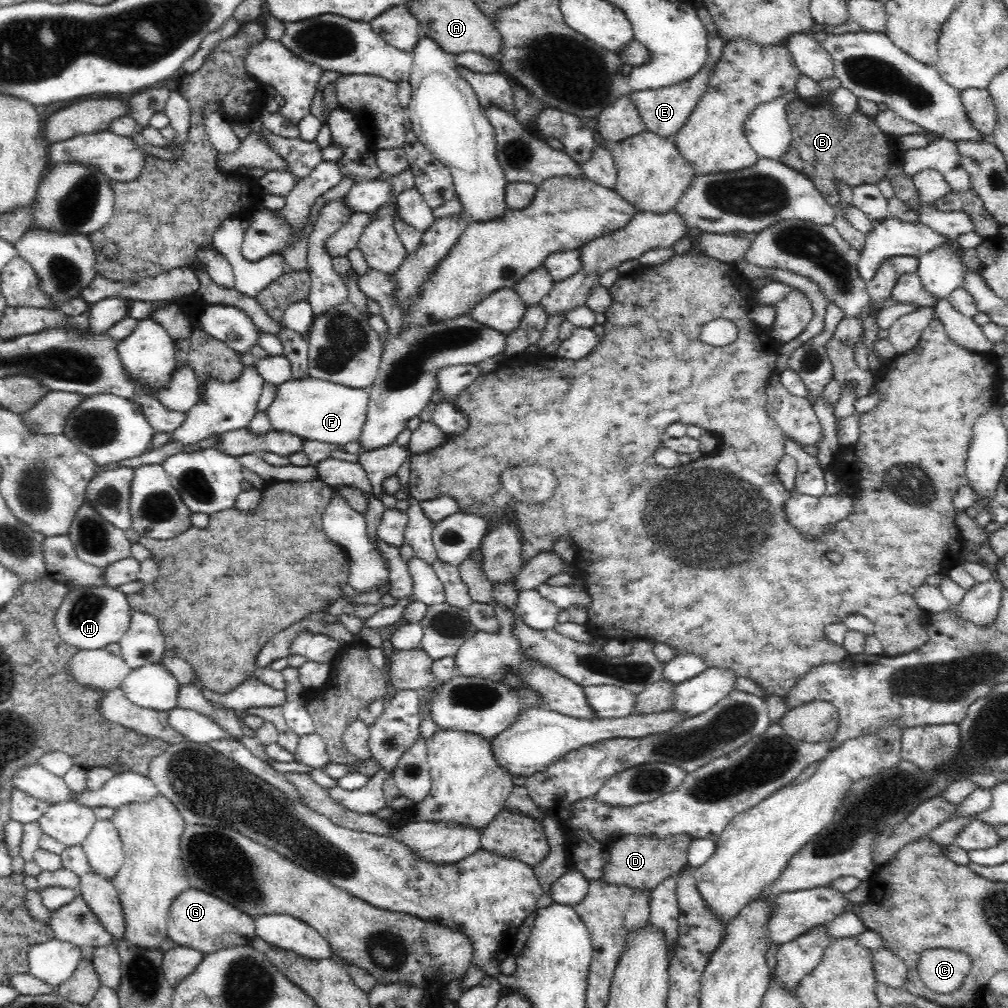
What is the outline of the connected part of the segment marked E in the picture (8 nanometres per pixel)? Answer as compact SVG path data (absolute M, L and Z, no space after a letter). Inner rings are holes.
M720 36L706 38L706 62L702 64L702 68L692 74L688 80L664 86L659 90L646 90L640 92L632 91L630 94L631 101L636 105L642 120L644 121L646 130L654 132L662 137L674 137L674 135L686 124L688 117L692 114L694 107L698 101L702 99L703 93L707 90L708 78L712 72L712 68L722 50L722 38Z

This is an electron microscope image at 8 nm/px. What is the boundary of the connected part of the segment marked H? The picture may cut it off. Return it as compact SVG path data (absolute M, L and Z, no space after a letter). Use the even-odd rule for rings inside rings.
M115 587L70 588L55 614L60 638L78 650L104 649L109 644L118 643L130 624L131 608L126 596Z

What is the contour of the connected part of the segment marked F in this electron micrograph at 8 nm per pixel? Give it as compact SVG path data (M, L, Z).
M311 377L290 379L277 385L275 397L266 411L276 431L294 434L304 441L345 446L360 439L367 419L369 392L370 387L350 388Z

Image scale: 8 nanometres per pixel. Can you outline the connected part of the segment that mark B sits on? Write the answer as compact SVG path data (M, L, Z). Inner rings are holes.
M791 101L786 105L785 108L786 118L791 130L791 139L792 142L790 143L790 148L781 156L781 162L784 163L786 166L789 166L790 168L793 168L794 170L797 170L799 173L802 173L803 175L806 175L812 183L814 183L814 187L820 191L820 194L822 197L824 197L824 200L831 206L834 207L838 202L841 200L839 197L838 191L836 190L836 185L834 185L834 180L841 180L841 182L845 182L846 184L849 184L849 186L860 186L860 184L876 184L882 176L887 176L888 180L891 180L894 196L897 196L910 208L910 210L918 210L918 193L916 193L916 189L914 189L914 183L912 183L912 176L907 177L902 173L902 167L900 167L900 160L897 160L895 158L895 150L894 150L894 160L890 160L890 144L891 144L891 136L887 135L885 132L882 132L881 129L878 128L878 125L875 123L875 117L874 115L869 115L865 113L860 113L859 111L856 111L851 118L851 125L846 129L842 129L840 125L838 125L838 121L836 121L836 117L834 117L834 112L832 112L832 109L828 109L828 107L823 106L822 104L815 104L815 105L802 105L800 101Z

